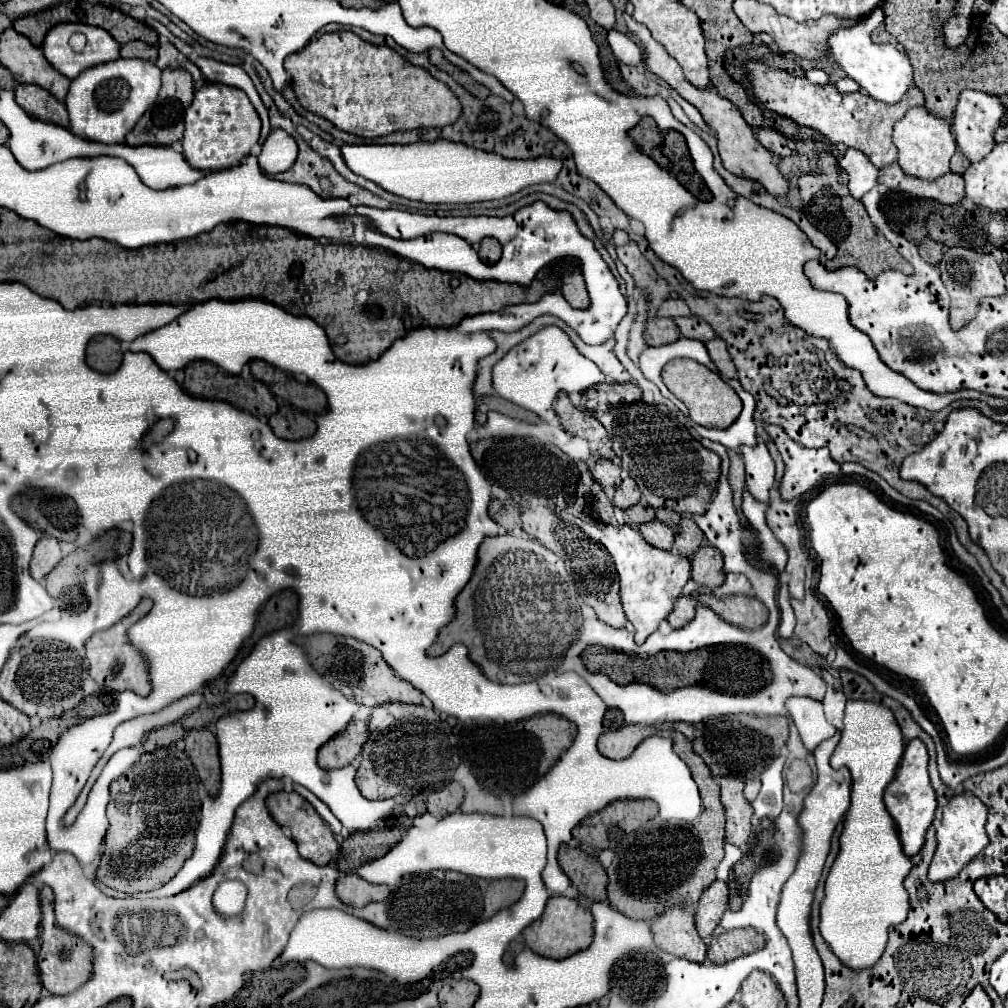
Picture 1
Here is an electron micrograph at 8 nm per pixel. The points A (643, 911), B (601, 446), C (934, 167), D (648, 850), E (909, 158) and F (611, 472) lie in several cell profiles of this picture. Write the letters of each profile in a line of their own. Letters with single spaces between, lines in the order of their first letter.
A D
B
C E
F

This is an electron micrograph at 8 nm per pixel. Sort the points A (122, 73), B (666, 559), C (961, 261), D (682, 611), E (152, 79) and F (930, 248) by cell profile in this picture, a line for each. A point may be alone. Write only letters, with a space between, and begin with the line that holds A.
A E
B
C
D
F

